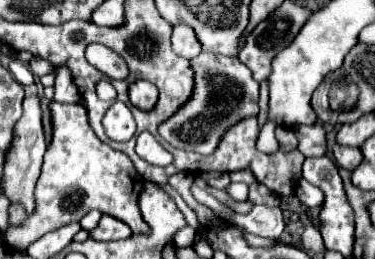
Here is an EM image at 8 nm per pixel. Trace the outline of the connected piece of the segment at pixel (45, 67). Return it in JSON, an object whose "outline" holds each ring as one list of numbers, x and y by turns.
{"outline":[[33,57,33,59,29,61,29,69,33,71,33,75,43,77,43,75,51,73,55,67,53,67,51,61,45,61,45,59,41,59,41,57]]}

